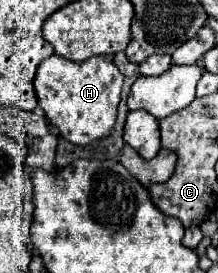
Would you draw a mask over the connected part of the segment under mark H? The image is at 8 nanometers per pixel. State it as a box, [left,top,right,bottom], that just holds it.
[34,54,122,146]

